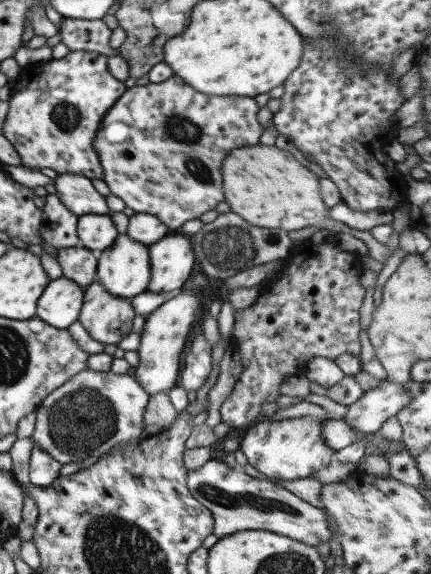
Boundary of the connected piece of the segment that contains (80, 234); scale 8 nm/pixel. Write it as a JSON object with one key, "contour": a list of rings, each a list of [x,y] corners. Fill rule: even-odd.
{"contour":[[[85,214],[76,221],[76,234],[83,248],[96,254],[113,243],[118,236],[110,215]]]}

